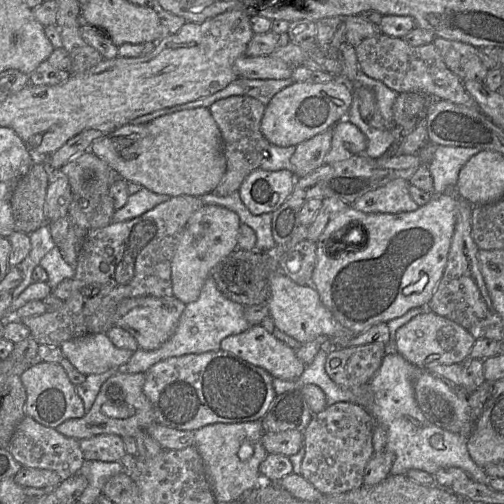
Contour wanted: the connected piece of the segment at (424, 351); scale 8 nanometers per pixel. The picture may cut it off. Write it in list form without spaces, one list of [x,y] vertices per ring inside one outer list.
[[[429,309],[401,326],[395,338],[398,353],[419,368],[462,363],[470,357],[475,341],[463,326]]]

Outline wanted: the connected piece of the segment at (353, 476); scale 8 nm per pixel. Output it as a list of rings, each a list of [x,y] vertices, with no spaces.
[[[337,402],[313,415],[303,431],[305,454],[301,475],[324,496],[346,493],[363,486],[364,470],[374,454],[375,421],[370,412],[351,402]]]

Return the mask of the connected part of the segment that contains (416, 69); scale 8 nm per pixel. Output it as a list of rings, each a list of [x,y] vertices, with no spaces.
[[[380,33],[362,40],[355,52],[361,71],[391,90],[418,93],[480,110],[475,99],[465,90],[462,80],[448,69],[433,43],[414,47],[403,38]]]

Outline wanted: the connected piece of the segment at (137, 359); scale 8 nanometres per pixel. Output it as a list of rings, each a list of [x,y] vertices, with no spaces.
[[[210,275],[206,279],[198,299],[186,304],[177,327],[170,338],[154,350],[138,349],[134,351],[124,366],[124,371],[131,374],[145,373],[154,364],[171,357],[220,350],[221,341],[224,338],[240,334],[251,327],[245,319],[244,308],[243,305],[225,297]]]

